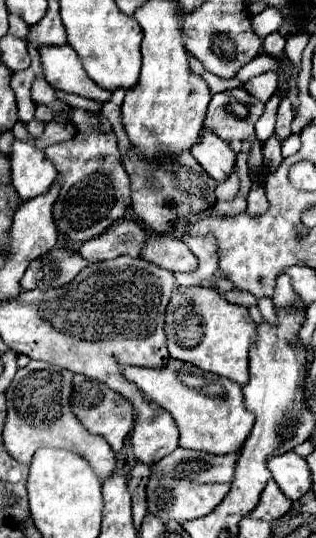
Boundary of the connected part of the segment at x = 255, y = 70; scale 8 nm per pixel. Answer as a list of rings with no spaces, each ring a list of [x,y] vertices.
[[[260,54],[256,56],[252,62],[248,62],[246,66],[242,66],[242,70],[238,72],[238,76],[234,76],[236,80],[240,82],[246,82],[250,76],[256,76],[260,72],[266,72],[266,70],[276,70],[278,68],[278,60],[266,56],[266,54]]]

